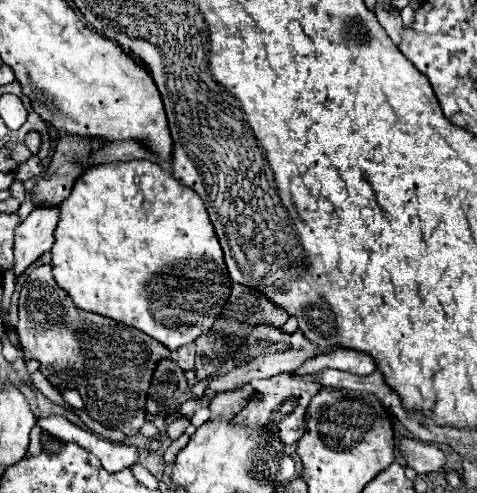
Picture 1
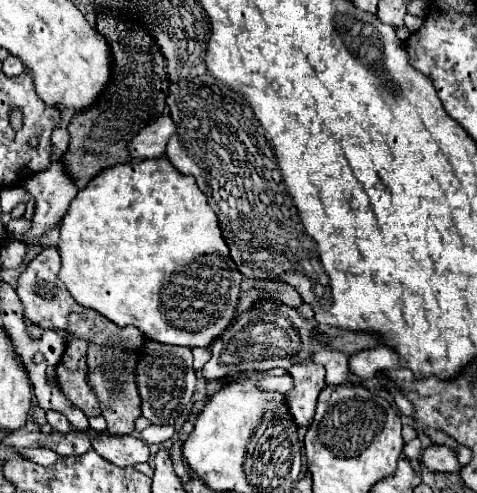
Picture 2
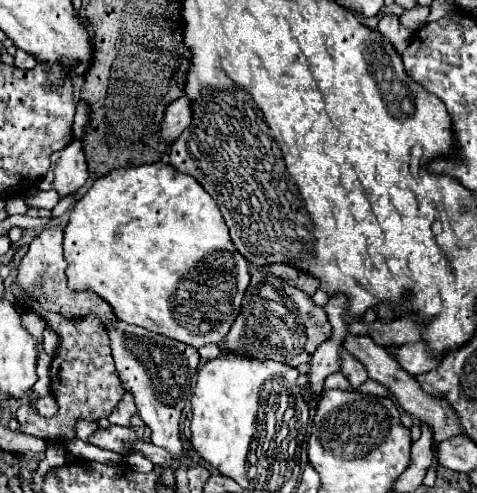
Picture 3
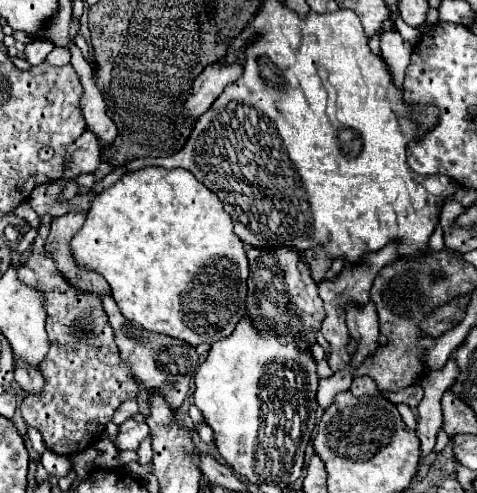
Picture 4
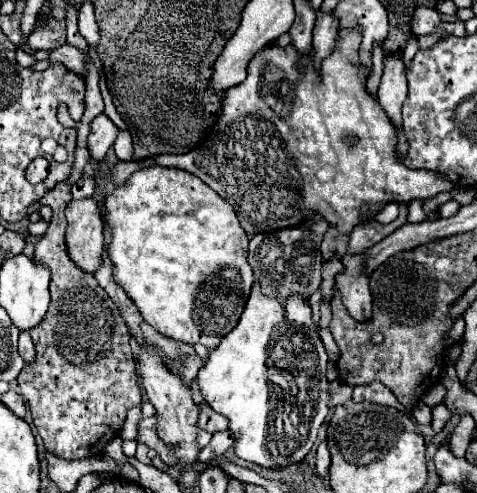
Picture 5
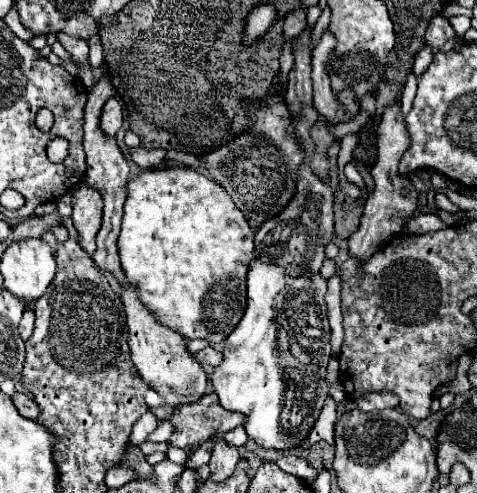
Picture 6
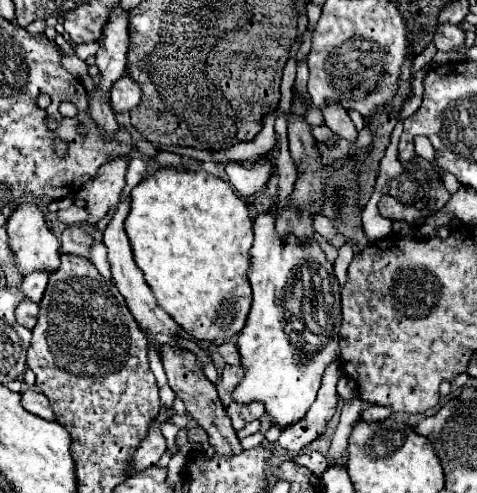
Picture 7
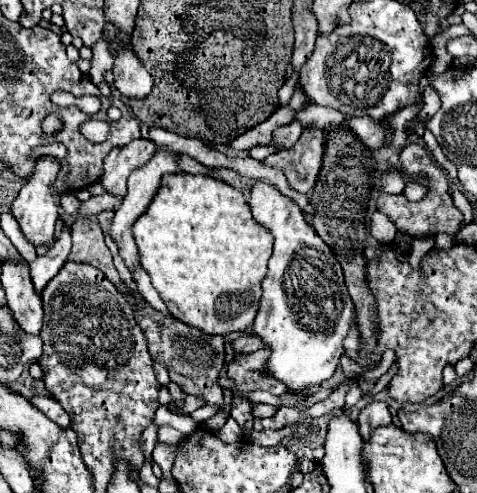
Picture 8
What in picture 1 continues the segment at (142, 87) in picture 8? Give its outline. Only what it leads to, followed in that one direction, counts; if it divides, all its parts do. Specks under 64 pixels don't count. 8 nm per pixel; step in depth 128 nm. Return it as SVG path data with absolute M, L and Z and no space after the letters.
M34 208L30 216L16 228L14 242L14 276L18 278L32 262L46 254L54 244L58 224L58 208Z

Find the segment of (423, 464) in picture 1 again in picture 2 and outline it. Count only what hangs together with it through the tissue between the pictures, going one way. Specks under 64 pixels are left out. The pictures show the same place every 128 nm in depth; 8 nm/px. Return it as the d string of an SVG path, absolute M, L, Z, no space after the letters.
M432 444L430 448L426 448L420 456L420 462L432 470L432 472L458 472L460 466L458 466L458 460L456 460L456 454L446 448L446 446L436 446Z

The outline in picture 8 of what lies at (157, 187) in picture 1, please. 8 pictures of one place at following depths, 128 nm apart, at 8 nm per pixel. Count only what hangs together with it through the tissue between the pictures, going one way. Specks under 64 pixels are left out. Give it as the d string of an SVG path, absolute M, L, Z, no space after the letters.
M176 172L176 174L164 174L162 176L162 182L160 182L160 188L158 192L154 194L152 202L148 204L146 212L134 222L132 226L132 234L134 234L134 240L138 244L138 250L140 250L140 264L142 268L150 274L150 280L152 280L152 286L158 290L158 294L162 296L162 300L166 302L170 314L174 318L178 318L180 322L188 324L188 326L194 326L198 328L200 332L204 334L210 334L210 336L226 336L230 332L244 332L252 326L252 320L256 318L256 308L258 308L258 302L260 302L260 280L264 278L264 272L266 272L266 262L268 262L268 256L272 252L272 234L270 232L264 232L264 228L260 228L256 224L256 220L252 218L250 214L250 208L248 208L248 202L244 198L244 194L240 190L236 190L234 186L214 178L214 176L206 176L206 174L184 174L184 172Z

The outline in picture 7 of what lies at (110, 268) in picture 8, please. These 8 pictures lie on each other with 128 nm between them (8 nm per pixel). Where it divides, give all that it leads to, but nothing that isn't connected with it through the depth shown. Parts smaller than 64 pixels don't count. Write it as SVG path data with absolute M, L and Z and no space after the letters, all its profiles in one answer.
M68 226L60 238L60 250L88 258L92 242L94 242L94 238L82 226Z

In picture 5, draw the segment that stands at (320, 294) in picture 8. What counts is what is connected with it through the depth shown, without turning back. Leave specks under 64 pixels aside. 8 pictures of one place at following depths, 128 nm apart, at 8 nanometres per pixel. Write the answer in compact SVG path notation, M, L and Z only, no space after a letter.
M254 284L236 328L210 352L204 368L200 368L196 376L196 382L200 386L202 400L214 412L228 418L228 430L234 436L234 454L250 464L278 470L306 458L330 412L326 364L328 354L318 338L318 328L312 324L310 304L302 302L300 296L286 300L286 304L278 304L276 300L266 298L260 292L260 286Z

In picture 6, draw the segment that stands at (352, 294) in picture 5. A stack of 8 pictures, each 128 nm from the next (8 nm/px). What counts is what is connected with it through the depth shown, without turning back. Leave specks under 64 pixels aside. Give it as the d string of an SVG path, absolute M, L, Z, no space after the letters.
M392 104L392 106L384 108L382 120L378 124L378 158L370 170L376 186L364 206L360 228L348 240L348 252L360 262L366 262L374 252L384 248L390 242L390 238L398 236L402 232L404 220L410 218L412 212L416 210L418 192L416 192L414 184L408 178L398 176L398 164L400 164L402 154L408 150L408 146L410 146L410 134L406 130L406 122L404 122L400 104Z

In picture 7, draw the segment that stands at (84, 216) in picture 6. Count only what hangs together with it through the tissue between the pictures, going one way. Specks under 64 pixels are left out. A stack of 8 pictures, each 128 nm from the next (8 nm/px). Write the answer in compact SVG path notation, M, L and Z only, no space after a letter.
M116 158L100 166L96 176L88 180L80 192L76 194L84 200L84 208L88 210L86 222L94 228L112 206L118 204L120 192L124 188L124 178L128 170L128 158Z

